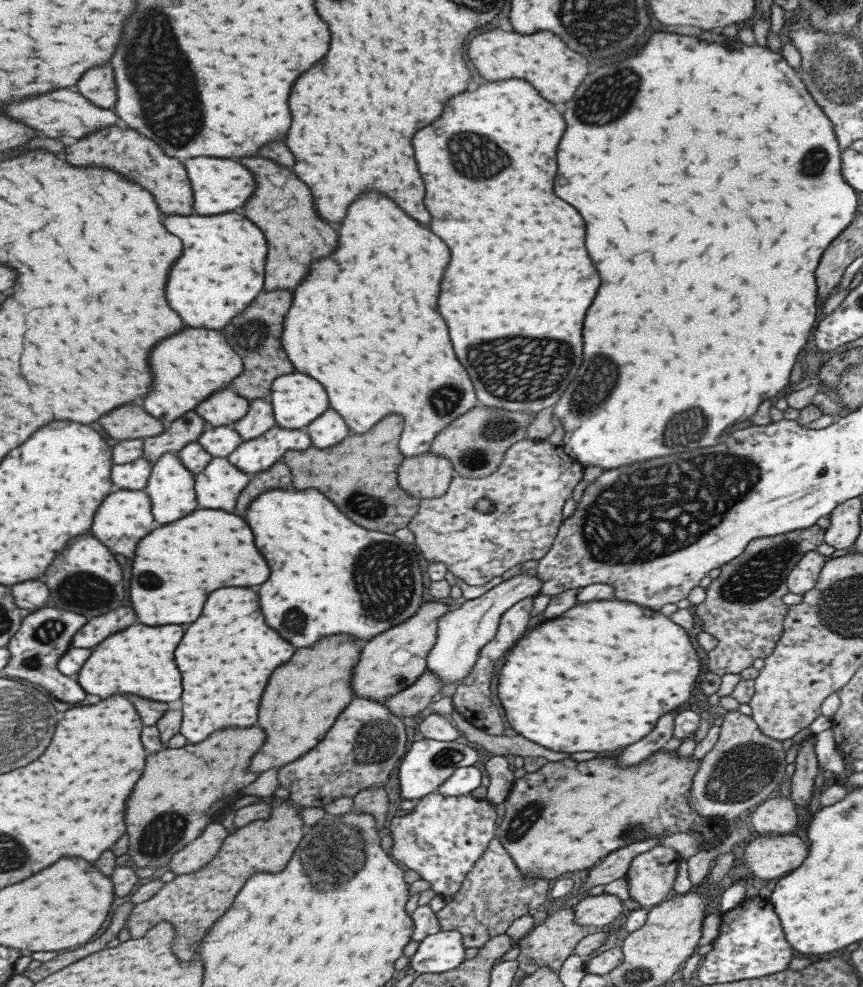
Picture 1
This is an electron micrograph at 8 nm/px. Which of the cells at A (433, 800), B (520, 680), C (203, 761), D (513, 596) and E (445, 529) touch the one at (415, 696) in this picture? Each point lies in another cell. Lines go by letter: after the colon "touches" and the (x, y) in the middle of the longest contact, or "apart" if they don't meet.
A: apart
B: apart
C: apart
D: touches (434, 675)
E: apart

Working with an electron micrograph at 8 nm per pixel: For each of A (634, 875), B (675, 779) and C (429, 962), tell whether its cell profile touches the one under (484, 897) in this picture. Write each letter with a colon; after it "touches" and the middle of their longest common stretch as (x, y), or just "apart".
A: apart
B: touches (514, 862)
C: touches (456, 931)

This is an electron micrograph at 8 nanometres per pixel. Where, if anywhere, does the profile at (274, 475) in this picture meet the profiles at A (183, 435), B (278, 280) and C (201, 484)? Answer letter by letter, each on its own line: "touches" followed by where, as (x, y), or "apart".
A: apart
B: apart
C: touches (240, 491)

